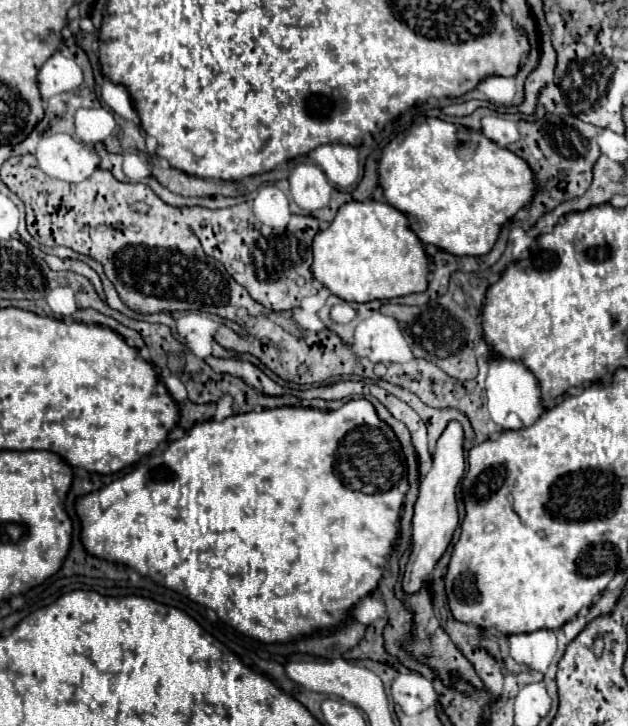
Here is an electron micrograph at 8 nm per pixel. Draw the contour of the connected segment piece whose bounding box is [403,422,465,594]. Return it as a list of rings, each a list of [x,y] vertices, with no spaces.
[[[451,422],[441,438],[437,440],[437,448],[433,454],[433,466],[425,480],[421,482],[419,498],[415,502],[415,514],[413,514],[413,538],[411,538],[411,554],[405,566],[403,574],[403,590],[407,594],[415,594],[421,590],[421,586],[427,582],[429,574],[433,572],[435,564],[447,550],[453,532],[459,522],[457,504],[455,504],[455,488],[457,482],[463,478],[465,472],[465,458],[463,458],[463,430],[459,422]]]

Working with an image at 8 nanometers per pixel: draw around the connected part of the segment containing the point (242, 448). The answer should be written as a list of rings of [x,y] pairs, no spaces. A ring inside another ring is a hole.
[[[359,398],[343,404],[335,412],[285,406],[273,410],[235,414],[221,422],[197,422],[193,428],[185,432],[183,438],[169,442],[161,454],[153,452],[145,456],[133,472],[125,474],[123,478],[117,478],[115,482],[107,484],[97,492],[89,492],[77,498],[75,512],[81,520],[79,538],[87,554],[107,562],[129,566],[137,574],[151,576],[153,582],[163,584],[165,588],[171,588],[193,602],[217,610],[217,616],[241,634],[253,636],[261,642],[287,642],[311,634],[315,630],[341,624],[347,618],[347,610],[377,588],[377,582],[383,576],[383,566],[387,564],[385,556],[393,550],[393,542],[397,538],[395,524],[399,520],[399,512],[407,490],[407,466],[397,436],[383,420],[379,420],[371,402]]]

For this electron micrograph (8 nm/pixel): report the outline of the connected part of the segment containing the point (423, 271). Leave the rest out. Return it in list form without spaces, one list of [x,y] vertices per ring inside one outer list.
[[[347,202],[329,228],[315,234],[313,278],[331,294],[349,302],[389,300],[427,290],[429,260],[421,240],[409,230],[407,218],[387,202]]]

